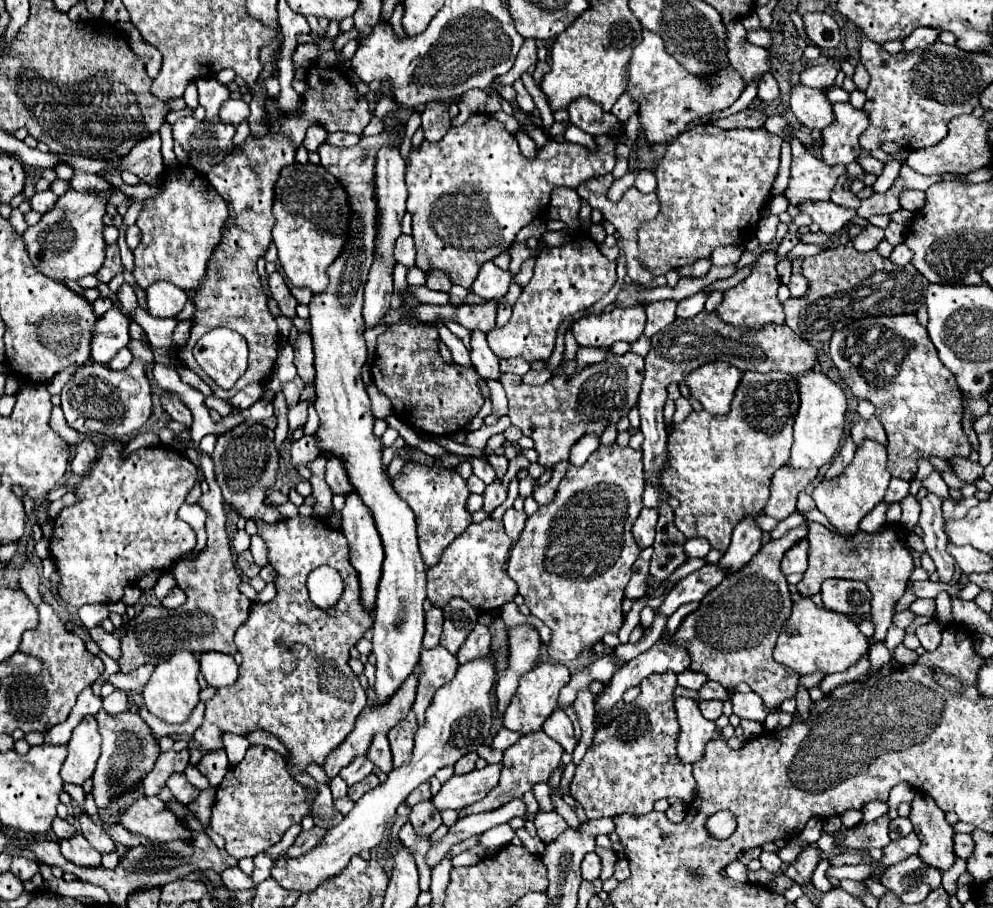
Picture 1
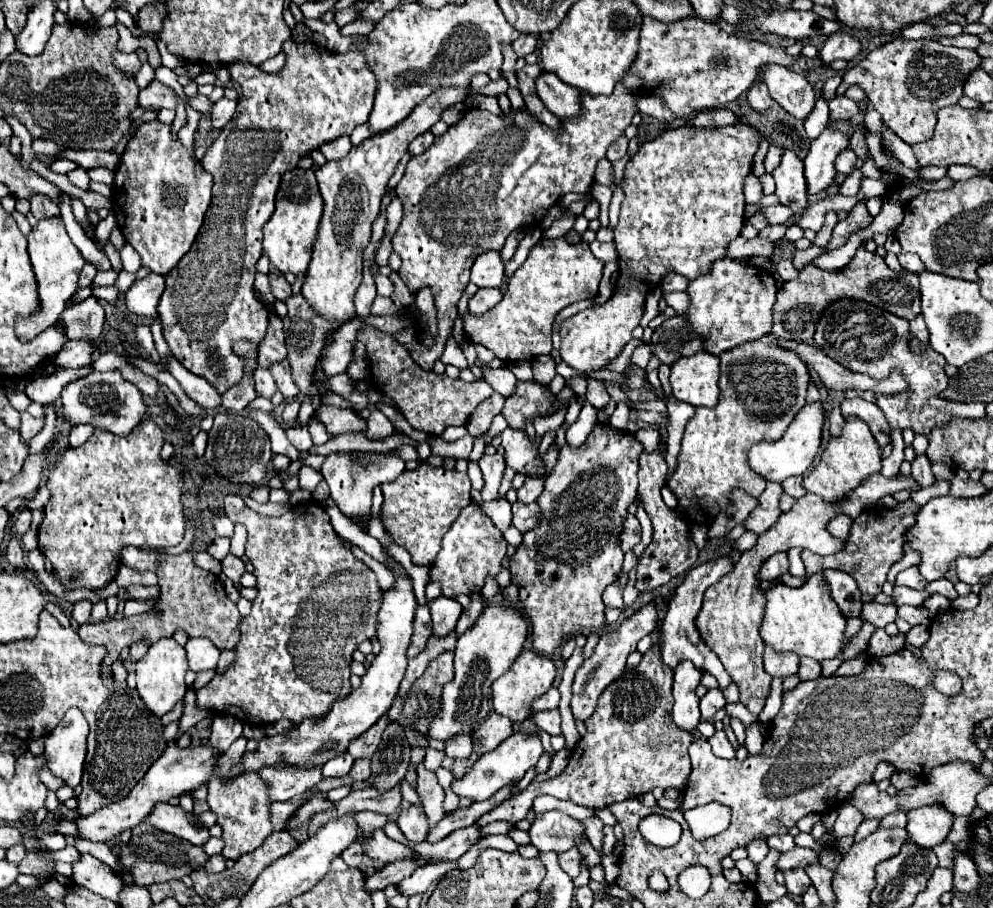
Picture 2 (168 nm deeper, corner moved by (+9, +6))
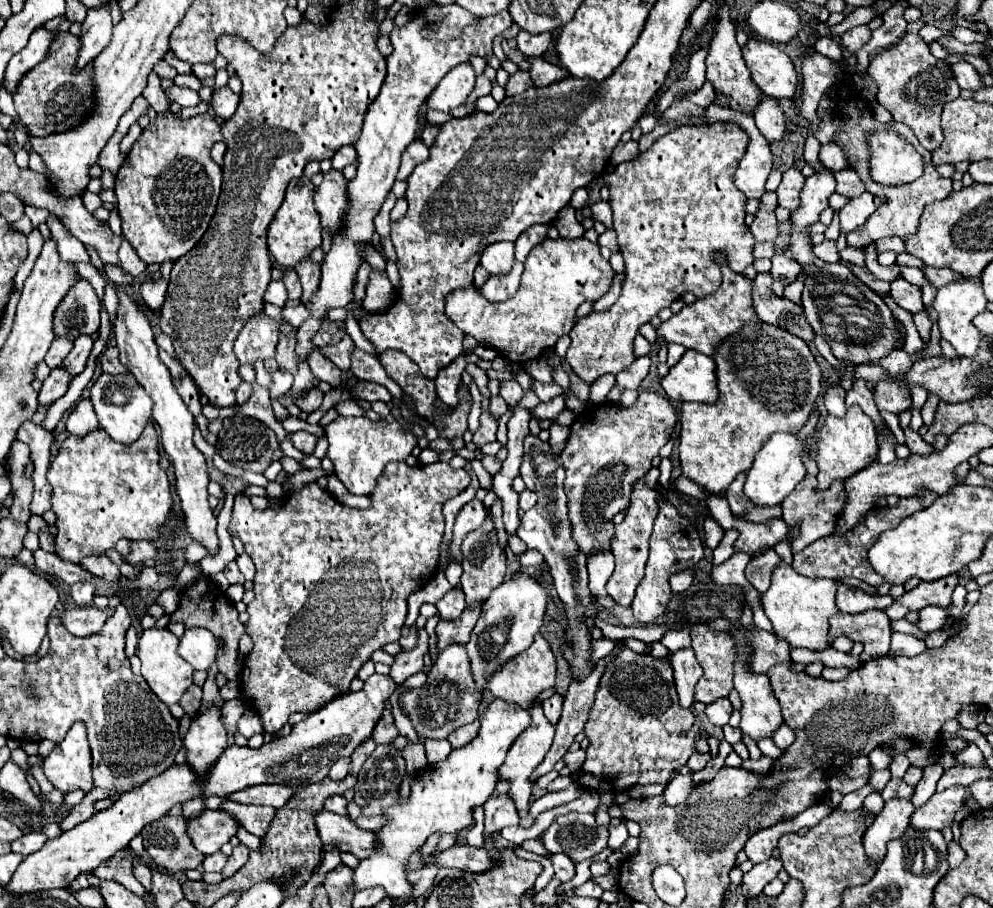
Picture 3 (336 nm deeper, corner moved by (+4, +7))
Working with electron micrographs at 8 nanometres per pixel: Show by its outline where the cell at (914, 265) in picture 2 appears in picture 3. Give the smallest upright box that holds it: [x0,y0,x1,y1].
[921,266,961,286]

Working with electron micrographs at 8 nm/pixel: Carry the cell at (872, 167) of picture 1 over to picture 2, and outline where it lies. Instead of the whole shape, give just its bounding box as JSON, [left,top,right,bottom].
[834,149,856,173]

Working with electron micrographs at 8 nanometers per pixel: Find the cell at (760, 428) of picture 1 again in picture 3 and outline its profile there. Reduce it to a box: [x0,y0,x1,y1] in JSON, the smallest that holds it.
[679,324,821,496]

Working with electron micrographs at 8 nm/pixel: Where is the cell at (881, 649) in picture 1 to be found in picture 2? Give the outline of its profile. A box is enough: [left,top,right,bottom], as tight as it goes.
[870,629,906,657]

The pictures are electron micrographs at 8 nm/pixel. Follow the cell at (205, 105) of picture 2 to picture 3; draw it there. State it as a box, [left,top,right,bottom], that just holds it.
[167,86,201,106]

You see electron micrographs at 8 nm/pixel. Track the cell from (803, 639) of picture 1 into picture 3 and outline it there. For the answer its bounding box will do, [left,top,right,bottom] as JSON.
[763,562,839,650]

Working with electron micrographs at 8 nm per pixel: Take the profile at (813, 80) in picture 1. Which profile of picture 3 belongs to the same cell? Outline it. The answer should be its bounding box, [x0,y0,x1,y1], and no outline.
[839,26,871,54]

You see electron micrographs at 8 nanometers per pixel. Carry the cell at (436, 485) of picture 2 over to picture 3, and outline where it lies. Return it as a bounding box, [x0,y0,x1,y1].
[229,462,471,734]

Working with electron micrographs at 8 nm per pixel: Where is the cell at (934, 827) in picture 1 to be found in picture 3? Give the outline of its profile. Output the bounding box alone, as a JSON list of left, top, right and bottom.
[911,786,967,830]

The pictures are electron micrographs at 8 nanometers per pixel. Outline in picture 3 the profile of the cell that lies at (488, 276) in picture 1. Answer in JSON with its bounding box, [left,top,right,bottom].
[481,242,515,276]

